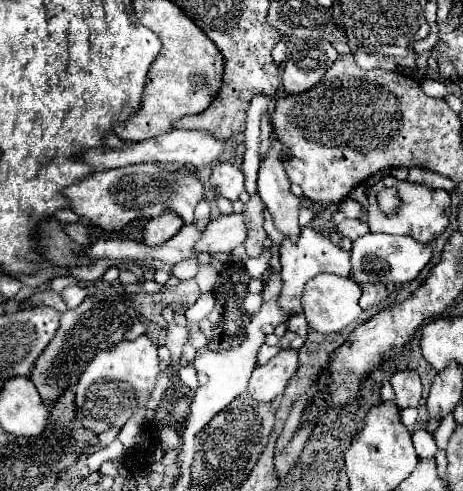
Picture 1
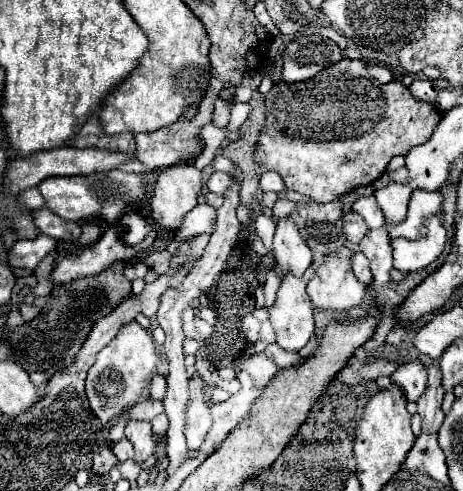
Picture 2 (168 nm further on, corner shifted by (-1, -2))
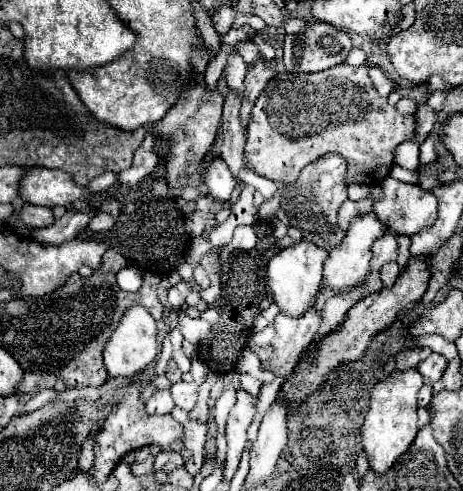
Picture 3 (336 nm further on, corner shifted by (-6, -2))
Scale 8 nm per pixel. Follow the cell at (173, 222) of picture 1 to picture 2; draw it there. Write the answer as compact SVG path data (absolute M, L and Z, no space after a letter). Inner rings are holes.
M191 163L163 169L153 191L151 217L165 229L177 229L185 213L197 205L201 187L201 171Z

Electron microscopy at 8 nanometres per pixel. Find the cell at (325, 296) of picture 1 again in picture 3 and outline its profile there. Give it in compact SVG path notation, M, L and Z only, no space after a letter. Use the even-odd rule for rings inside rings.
M364 215L364 217L358 217L350 223L348 231L346 231L346 237L342 239L342 243L338 247L334 247L328 255L328 259L324 261L324 269L322 269L322 277L324 277L324 285L332 289L332 293L346 293L346 291L352 291L356 289L362 279L368 275L370 271L370 257L372 257L372 241L382 237L386 231L386 227L372 215Z

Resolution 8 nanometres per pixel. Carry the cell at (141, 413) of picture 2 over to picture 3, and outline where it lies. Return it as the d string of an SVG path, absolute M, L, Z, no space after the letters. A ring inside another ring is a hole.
M196 381L174 383L170 387L170 393L172 393L172 399L174 399L176 407L182 407L184 411L192 411L194 405L196 405L196 397L198 397L198 383Z

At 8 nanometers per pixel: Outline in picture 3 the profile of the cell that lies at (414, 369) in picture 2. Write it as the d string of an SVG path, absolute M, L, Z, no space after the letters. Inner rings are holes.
M432 353L428 359L424 359L418 365L418 371L424 377L424 383L428 383L428 385L432 385L434 381L438 381L442 377L444 369L446 369L446 359L442 355L438 355L438 353Z

